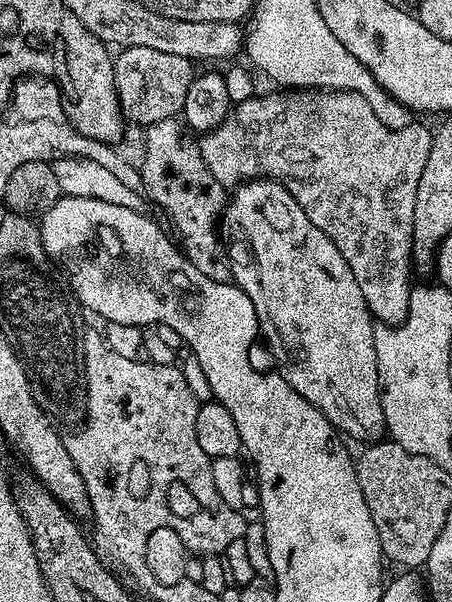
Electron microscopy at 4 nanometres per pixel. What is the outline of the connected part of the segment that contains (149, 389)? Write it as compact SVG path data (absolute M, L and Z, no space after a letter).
M87 329L82 339L82 356L84 359L84 377L86 380L86 416L84 419L83 428L79 434L66 434L64 441L68 448L68 456L72 456L72 464L76 464L76 468L80 472L80 476L84 480L84 484L88 488L88 496L90 497L90 511L91 511L91 523L94 522L94 536L91 535L91 543L96 551L97 556L106 566L112 570L120 573L125 571L128 575L132 576L136 581L144 584L150 580L149 571L147 568L146 560L146 544L150 534L158 528L162 528L169 524L171 528L175 528L176 522L180 522L180 514L174 514L164 518L170 508L170 500L168 498L170 494L170 488L172 485L179 482L188 493L191 494L194 499L193 505L206 506L206 510L210 510L210 538L206 538L206 542L202 542L202 546L206 546L206 556L216 556L216 554L229 551L230 548L226 545L229 542L231 546L234 544L230 541L230 538L236 539L237 543L243 541L247 524L241 519L240 510L233 510L224 504L223 497L216 490L215 481L212 478L212 459L205 454L204 450L197 444L196 436L196 418L197 412L200 407L200 399L194 395L194 390L190 387L190 382L177 370L174 366L161 366L158 362L142 362L138 358L129 358L128 356L120 356L117 352L112 352L112 348L108 348L105 337L101 333L98 334L94 330Z

